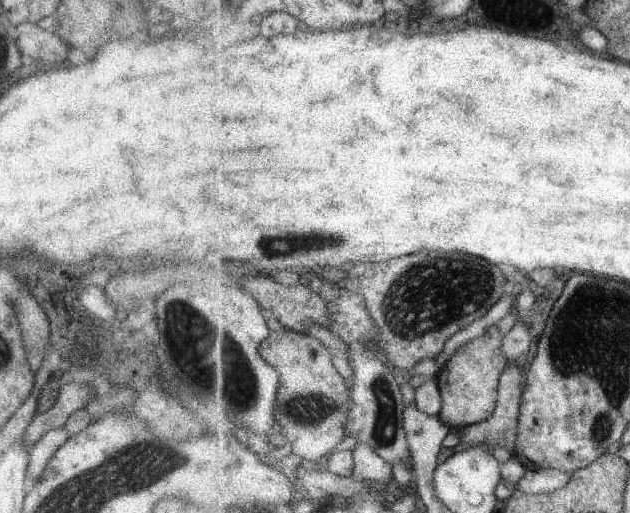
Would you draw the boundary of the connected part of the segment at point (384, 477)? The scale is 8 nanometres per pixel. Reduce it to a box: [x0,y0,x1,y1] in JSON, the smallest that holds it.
[353,444,393,483]

